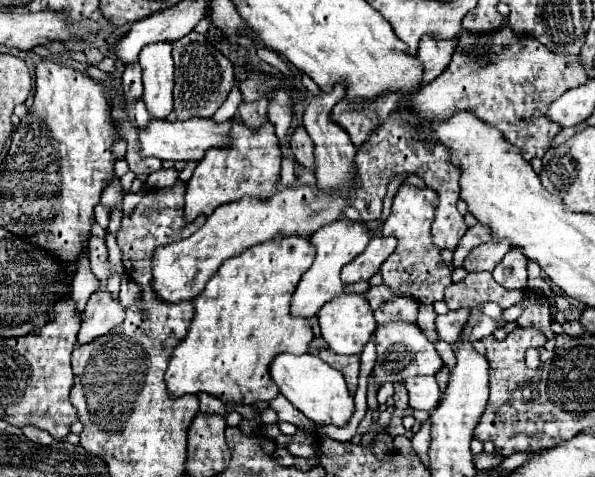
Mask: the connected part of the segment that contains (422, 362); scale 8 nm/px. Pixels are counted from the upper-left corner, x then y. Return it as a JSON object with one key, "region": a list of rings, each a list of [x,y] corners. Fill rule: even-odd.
{"region":[[[391,321],[387,325],[379,325],[375,331],[375,345],[377,345],[377,361],[373,369],[373,381],[369,381],[369,391],[367,391],[367,403],[371,409],[379,407],[375,393],[383,381],[395,383],[395,379],[407,379],[415,375],[435,375],[443,365],[433,343],[427,341],[421,329],[413,323]]]}

